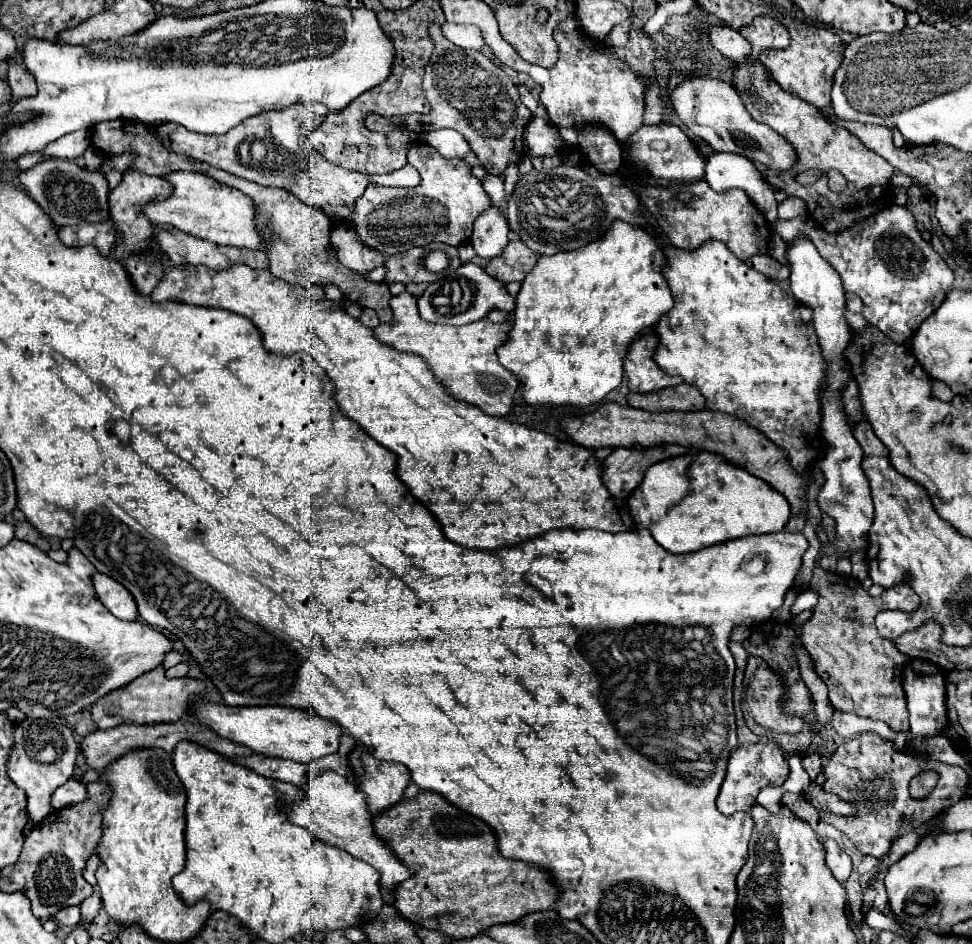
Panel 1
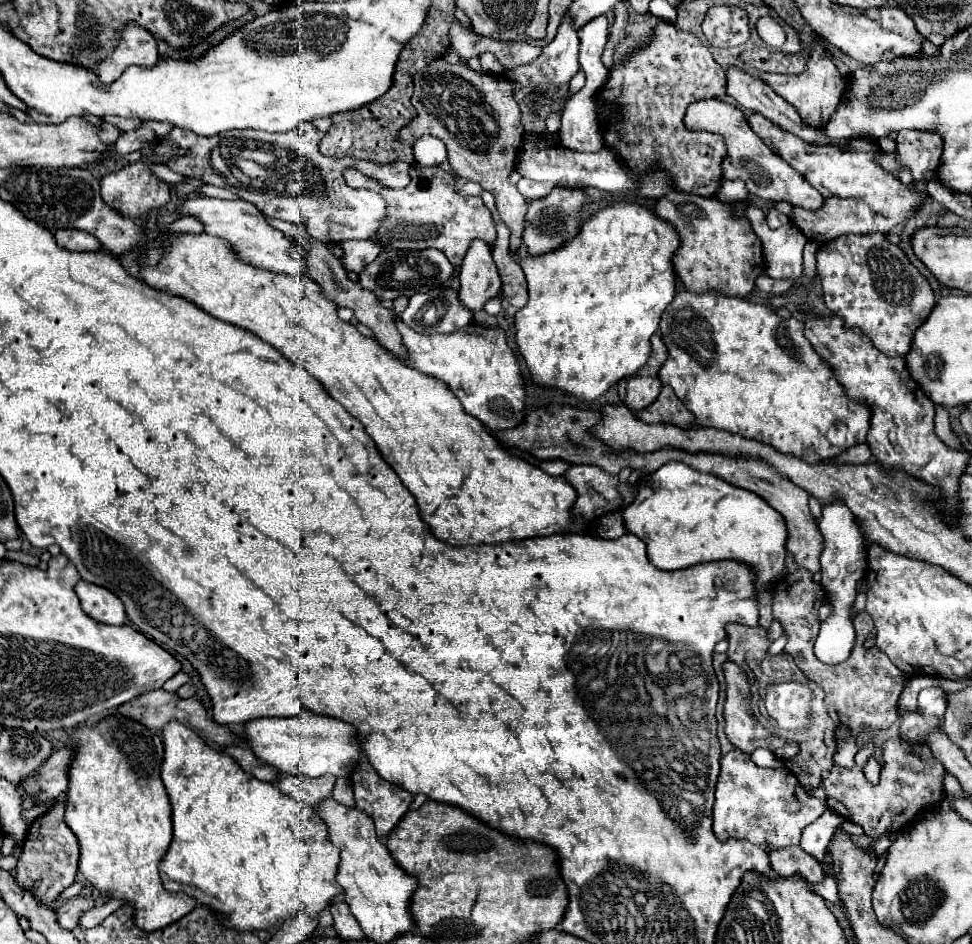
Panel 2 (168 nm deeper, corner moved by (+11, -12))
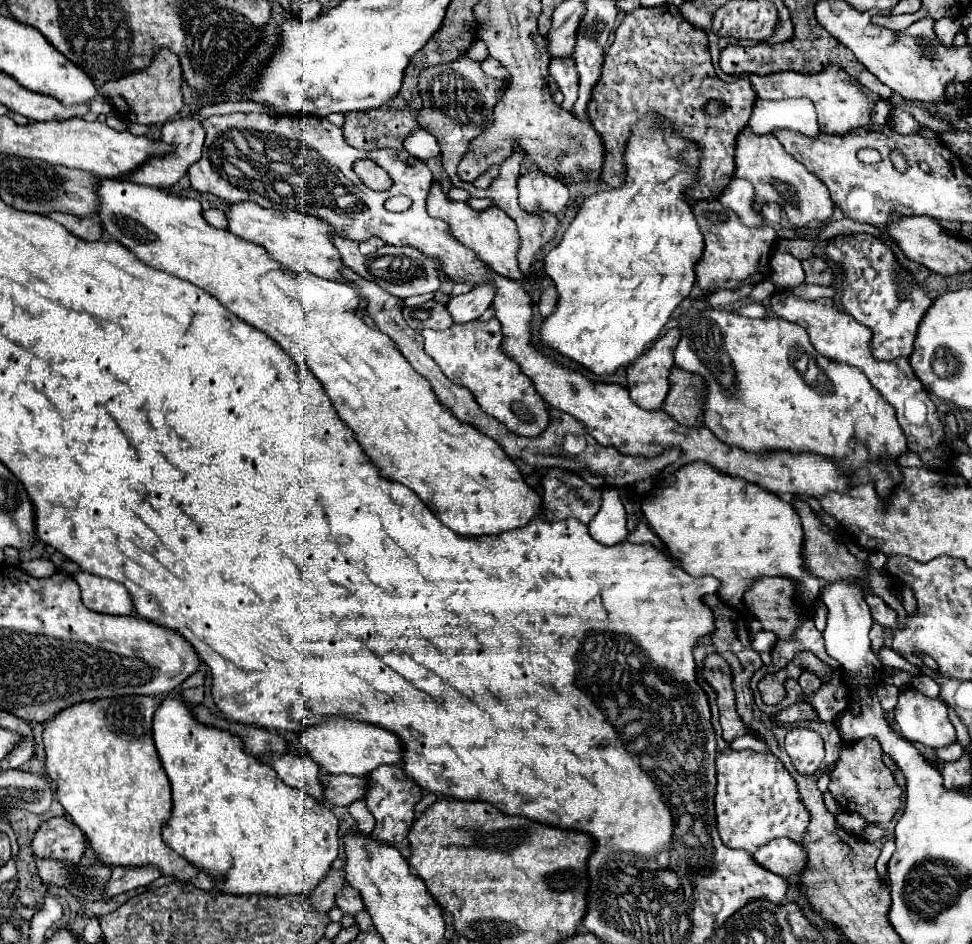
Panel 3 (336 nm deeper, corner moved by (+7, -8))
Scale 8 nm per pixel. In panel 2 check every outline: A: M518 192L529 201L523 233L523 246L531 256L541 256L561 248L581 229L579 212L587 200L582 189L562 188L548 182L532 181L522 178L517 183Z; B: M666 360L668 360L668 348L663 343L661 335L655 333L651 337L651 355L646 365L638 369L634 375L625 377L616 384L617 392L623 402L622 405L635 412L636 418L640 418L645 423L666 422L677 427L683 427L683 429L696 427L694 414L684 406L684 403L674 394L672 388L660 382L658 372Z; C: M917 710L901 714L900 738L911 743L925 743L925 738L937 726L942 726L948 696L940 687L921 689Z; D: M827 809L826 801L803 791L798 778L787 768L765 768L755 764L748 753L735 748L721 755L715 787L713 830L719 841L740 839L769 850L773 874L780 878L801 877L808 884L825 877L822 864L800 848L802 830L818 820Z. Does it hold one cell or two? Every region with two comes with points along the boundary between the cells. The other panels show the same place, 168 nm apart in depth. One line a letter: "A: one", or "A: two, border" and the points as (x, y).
A: two, border (555, 186), (546, 196), (529, 201)
B: two, border (663, 384), (655, 399), (649, 405), (635, 412)
C: one
D: two, border (799, 846), (773, 847), (769, 850)

